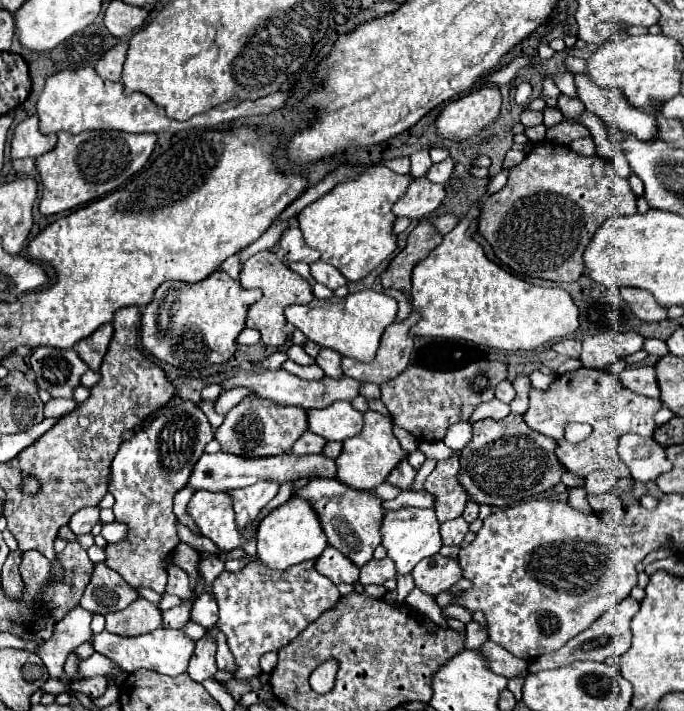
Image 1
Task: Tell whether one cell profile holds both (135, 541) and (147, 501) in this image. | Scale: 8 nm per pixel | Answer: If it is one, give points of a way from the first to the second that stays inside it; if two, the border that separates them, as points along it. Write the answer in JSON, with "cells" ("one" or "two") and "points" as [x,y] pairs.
{"cells":"one","points":[[140,512]]}

